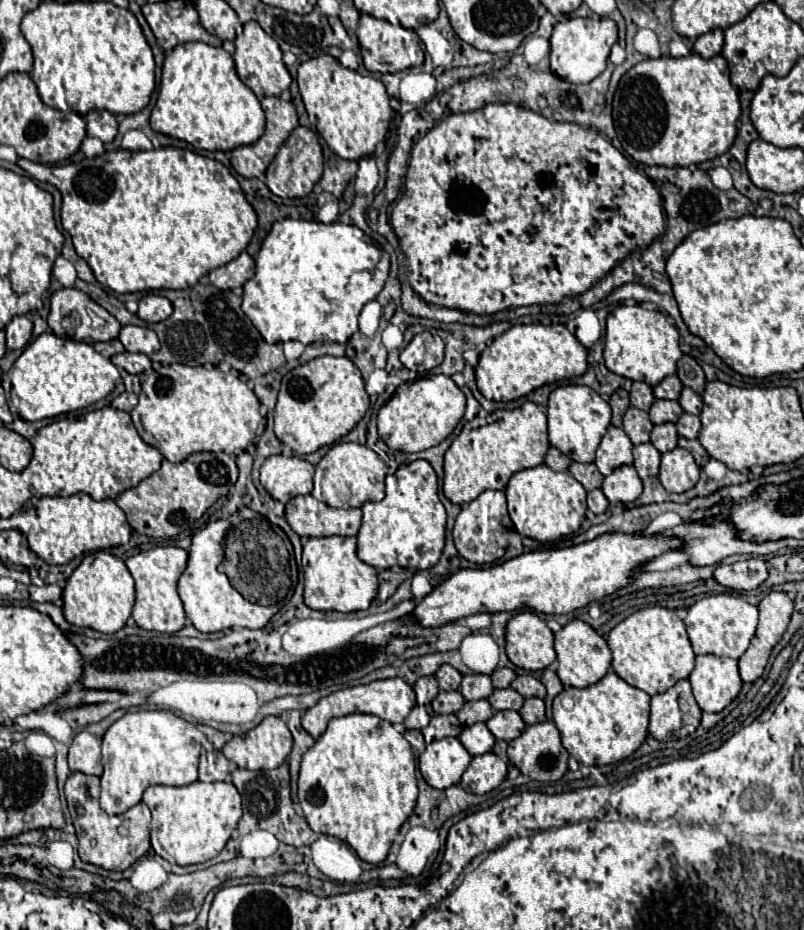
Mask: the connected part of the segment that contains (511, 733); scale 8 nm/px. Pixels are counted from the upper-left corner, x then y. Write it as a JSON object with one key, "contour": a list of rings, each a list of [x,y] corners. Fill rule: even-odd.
{"contour":[[[497,711],[489,721],[487,721],[489,731],[503,741],[513,741],[517,739],[523,729],[527,727],[517,711]]]}

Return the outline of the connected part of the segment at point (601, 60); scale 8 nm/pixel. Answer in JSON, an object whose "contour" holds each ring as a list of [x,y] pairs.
{"contour":[[[571,17],[567,21],[559,21],[553,27],[551,35],[551,69],[561,79],[569,83],[589,83],[599,73],[603,73],[609,51],[617,41],[617,25],[613,19],[581,19]]]}

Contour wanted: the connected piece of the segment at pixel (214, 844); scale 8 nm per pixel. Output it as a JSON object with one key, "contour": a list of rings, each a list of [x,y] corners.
{"contour":[[[195,781],[185,787],[153,785],[143,793],[143,803],[152,813],[151,847],[156,854],[177,865],[193,865],[217,857],[241,819],[241,795],[233,783],[225,781]]]}

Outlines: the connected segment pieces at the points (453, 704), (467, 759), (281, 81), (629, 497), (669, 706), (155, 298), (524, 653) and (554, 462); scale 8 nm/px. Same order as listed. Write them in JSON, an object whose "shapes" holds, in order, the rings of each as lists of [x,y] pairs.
{"shapes":[[[[441,691],[433,699],[433,711],[435,713],[457,713],[463,707],[465,699],[459,691]]],[[[445,737],[445,739],[433,741],[433,743],[427,745],[423,755],[419,757],[419,771],[431,787],[447,789],[447,785],[457,785],[461,781],[461,775],[463,775],[463,771],[467,769],[469,763],[471,763],[471,755],[461,745],[461,741],[455,739],[455,737]]],[[[249,21],[243,25],[243,35],[235,39],[235,69],[239,79],[253,89],[253,93],[257,97],[265,97],[265,95],[281,95],[289,85],[291,85],[291,75],[285,67],[285,63],[281,61],[281,49],[277,45],[277,41],[267,35],[261,25],[257,21]]],[[[623,465],[615,469],[609,477],[605,477],[601,491],[611,503],[631,503],[641,495],[643,485],[639,475],[635,473],[635,467]]],[[[687,679],[675,683],[665,693],[651,697],[649,733],[657,741],[671,741],[693,733],[701,723],[701,709],[693,699]]],[[[145,295],[139,301],[139,309],[137,309],[139,319],[143,319],[147,323],[159,323],[159,321],[167,319],[171,313],[173,313],[171,301],[161,295]]],[[[517,613],[505,627],[505,651],[509,661],[521,669],[545,669],[555,661],[553,633],[537,613]]],[[[549,447],[547,457],[545,457],[545,465],[549,465],[553,471],[567,471],[567,467],[571,465],[571,459],[567,455],[563,455],[559,449]]]]}

